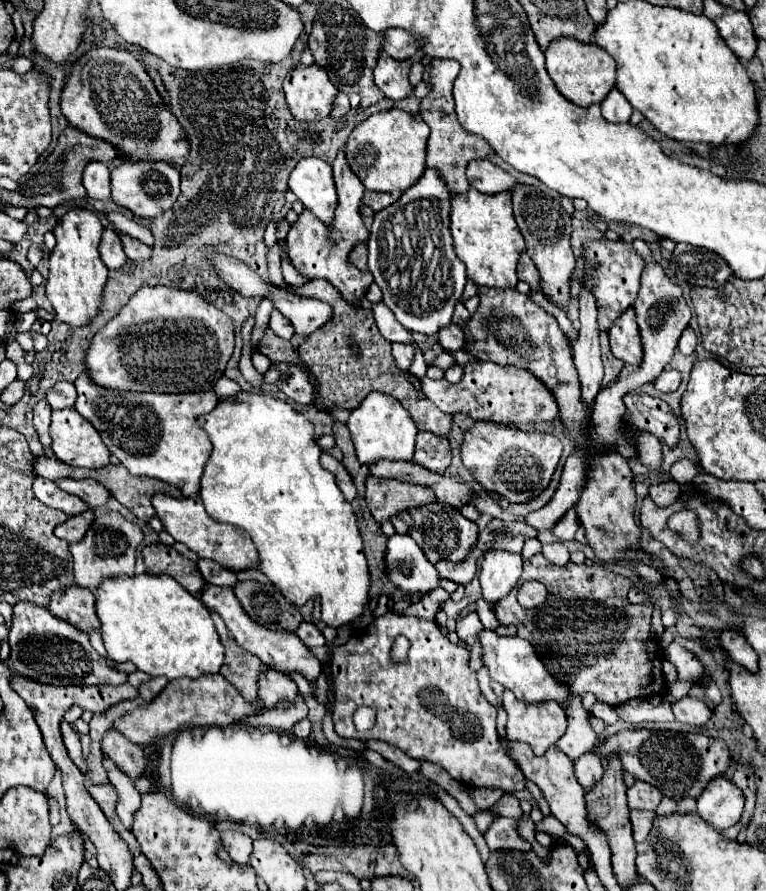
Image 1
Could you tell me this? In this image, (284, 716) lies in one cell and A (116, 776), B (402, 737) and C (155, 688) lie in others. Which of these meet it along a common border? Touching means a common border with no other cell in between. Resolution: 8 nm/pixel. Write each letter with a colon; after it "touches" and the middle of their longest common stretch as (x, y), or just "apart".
A: apart
B: apart
C: apart

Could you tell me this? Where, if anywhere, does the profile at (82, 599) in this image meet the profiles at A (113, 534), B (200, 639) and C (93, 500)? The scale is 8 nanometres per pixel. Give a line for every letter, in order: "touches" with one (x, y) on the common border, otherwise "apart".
A: touches (84, 588)
B: touches (95, 611)
C: apart

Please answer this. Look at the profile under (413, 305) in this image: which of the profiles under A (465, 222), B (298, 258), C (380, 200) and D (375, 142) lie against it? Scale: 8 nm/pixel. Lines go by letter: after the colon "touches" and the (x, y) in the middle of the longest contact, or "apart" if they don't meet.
A: touches (452, 238)
B: touches (371, 274)
C: touches (391, 204)
D: touches (415, 181)

